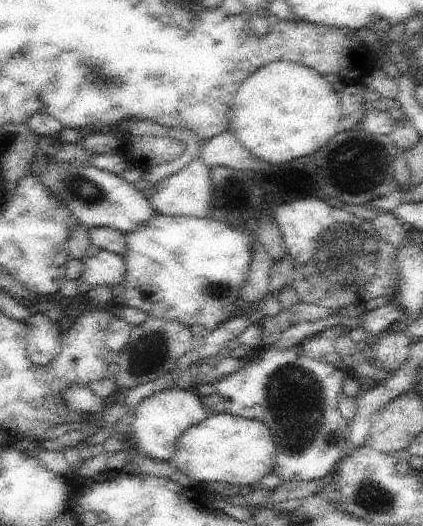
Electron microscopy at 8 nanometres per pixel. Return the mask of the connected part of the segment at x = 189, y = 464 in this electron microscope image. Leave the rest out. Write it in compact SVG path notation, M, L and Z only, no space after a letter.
M209 413L205 421L187 429L181 435L177 453L169 465L199 483L227 483L227 485L259 485L259 479L273 473L277 461L277 441L263 421L243 419L231 413Z

